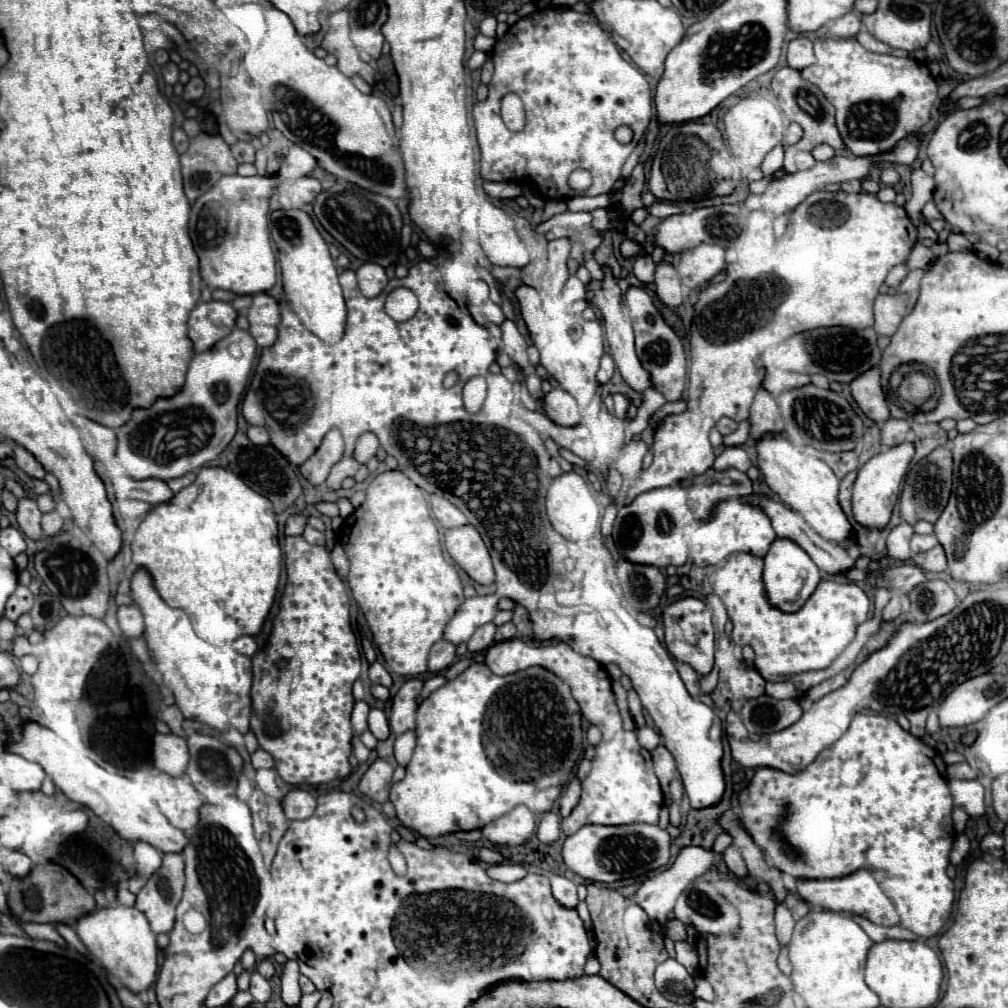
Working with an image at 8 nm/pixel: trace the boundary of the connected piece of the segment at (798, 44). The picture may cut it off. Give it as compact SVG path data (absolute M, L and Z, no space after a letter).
M800 36L788 44L788 66L802 70L814 62L816 62L816 58L814 58L812 42L806 36Z

